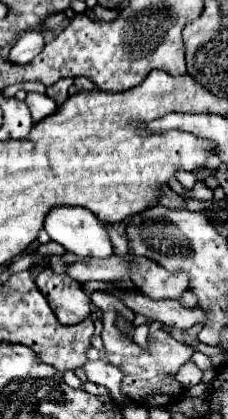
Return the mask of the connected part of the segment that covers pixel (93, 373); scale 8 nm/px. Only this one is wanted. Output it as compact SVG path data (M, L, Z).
M87 360L83 370L87 374L87 380L105 386L115 402L129 402L129 398L121 394L121 378L123 378L123 374L121 374L119 368L111 366L109 362L103 362L103 360L93 360L93 362Z

